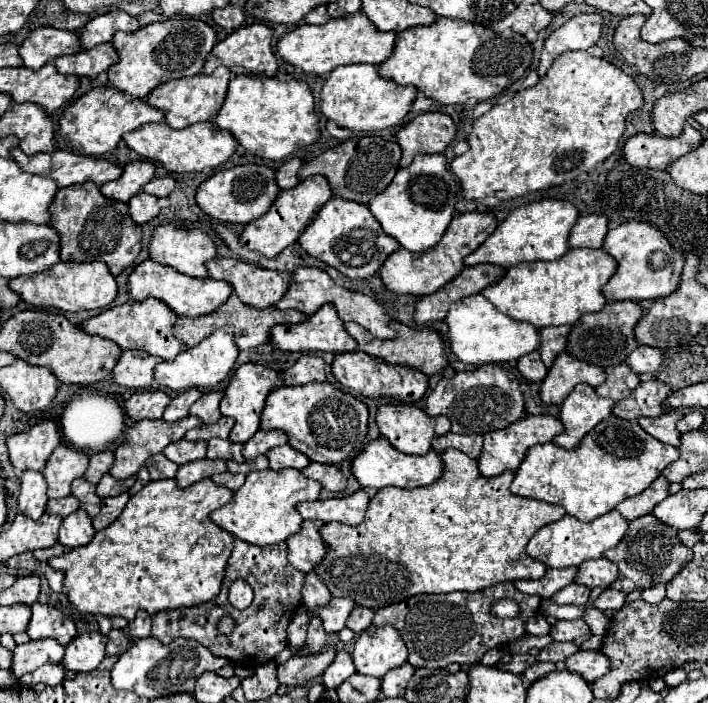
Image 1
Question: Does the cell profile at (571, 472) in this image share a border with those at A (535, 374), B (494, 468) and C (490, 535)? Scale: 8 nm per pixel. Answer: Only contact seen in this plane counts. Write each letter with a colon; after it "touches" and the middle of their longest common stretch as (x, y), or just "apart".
A: apart
B: touches (529, 448)
C: touches (534, 498)

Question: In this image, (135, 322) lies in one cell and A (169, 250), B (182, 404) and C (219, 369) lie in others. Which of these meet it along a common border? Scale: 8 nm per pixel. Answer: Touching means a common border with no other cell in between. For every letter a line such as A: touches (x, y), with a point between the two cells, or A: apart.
A: apart
B: apart
C: touches (175, 357)

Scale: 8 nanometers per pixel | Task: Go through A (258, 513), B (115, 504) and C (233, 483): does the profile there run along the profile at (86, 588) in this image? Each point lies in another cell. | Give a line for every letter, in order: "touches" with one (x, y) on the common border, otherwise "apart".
A: touches (217, 524)
B: touches (117, 517)
C: touches (221, 485)

